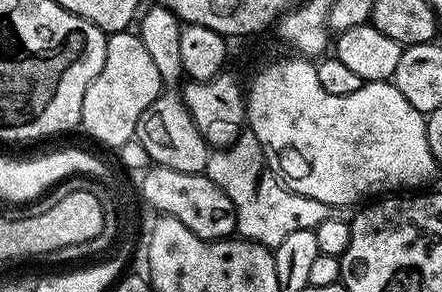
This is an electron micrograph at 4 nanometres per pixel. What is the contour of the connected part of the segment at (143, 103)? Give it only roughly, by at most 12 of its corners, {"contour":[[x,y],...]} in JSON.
{"contour":[[139,33],[107,35],[80,126],[119,148],[162,91]]}

